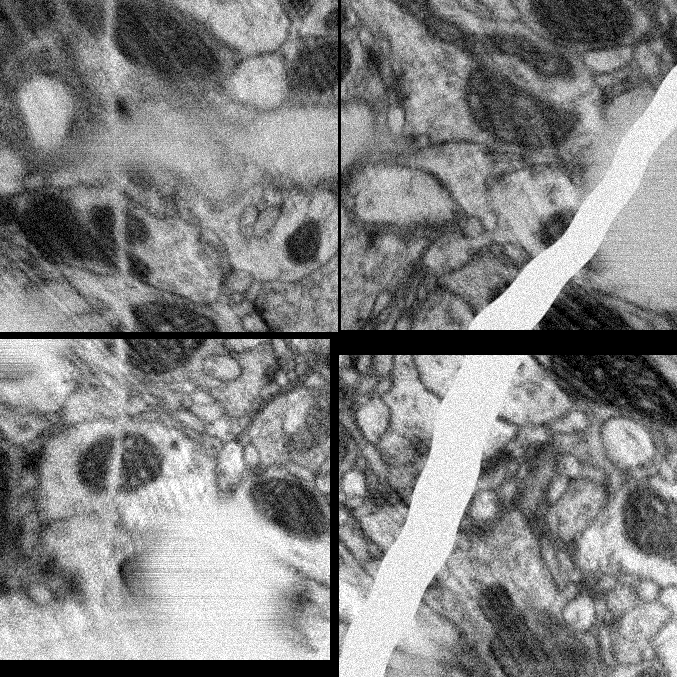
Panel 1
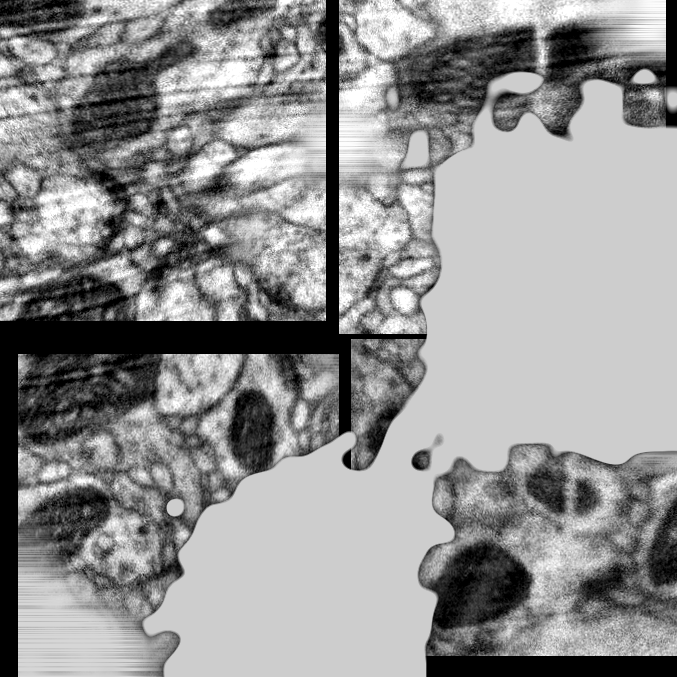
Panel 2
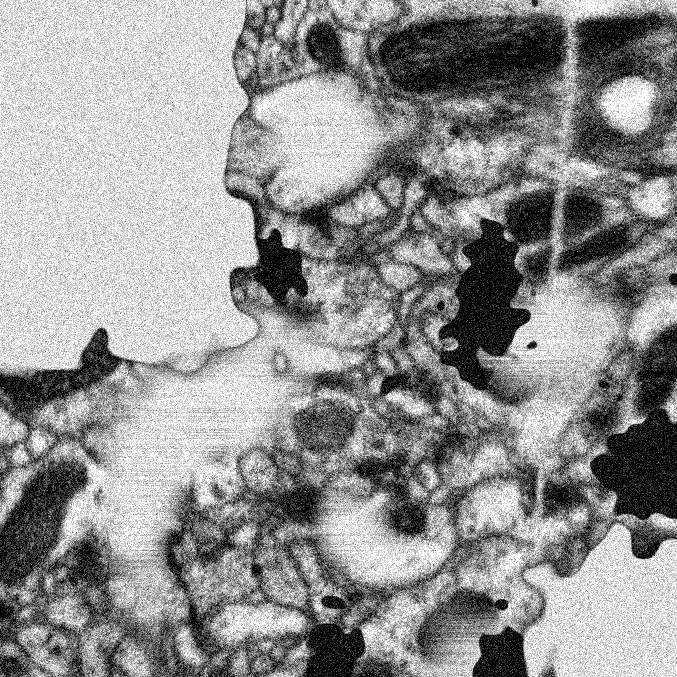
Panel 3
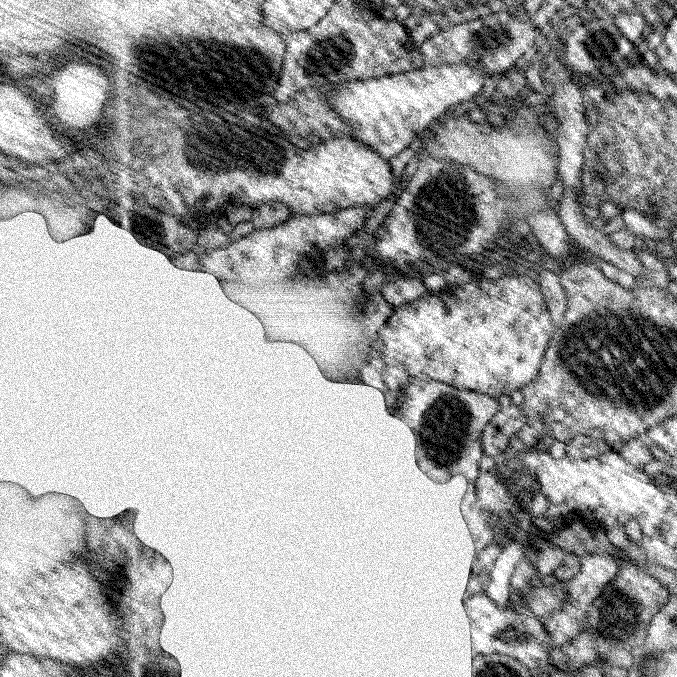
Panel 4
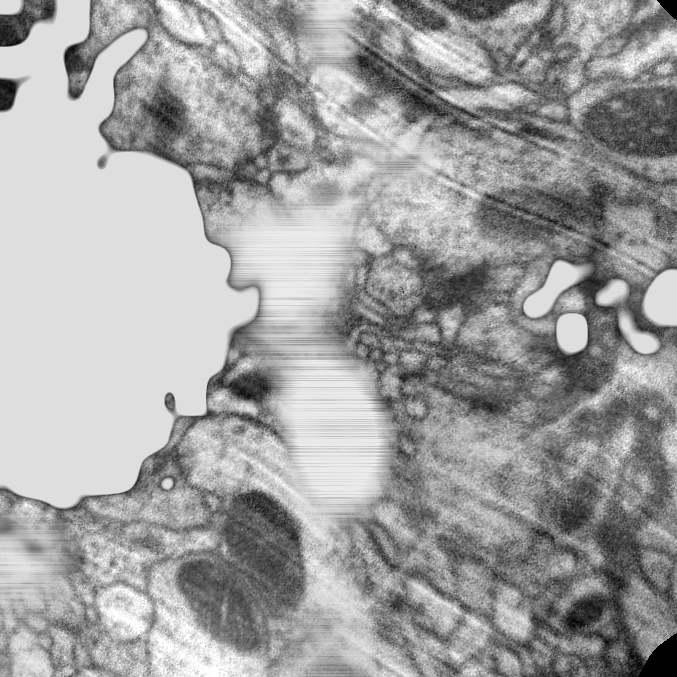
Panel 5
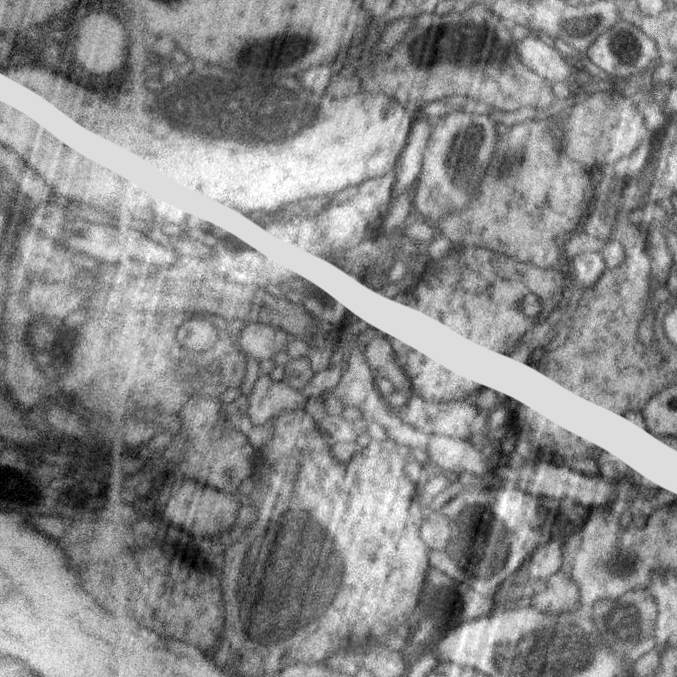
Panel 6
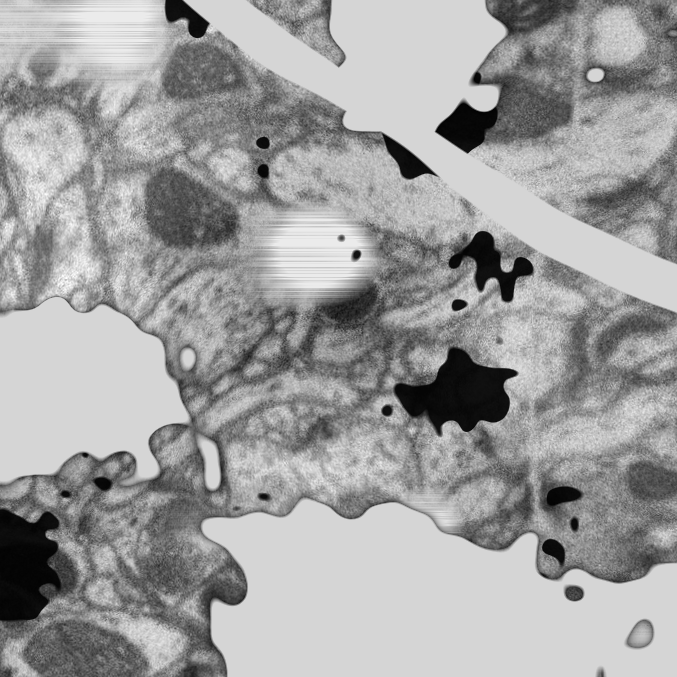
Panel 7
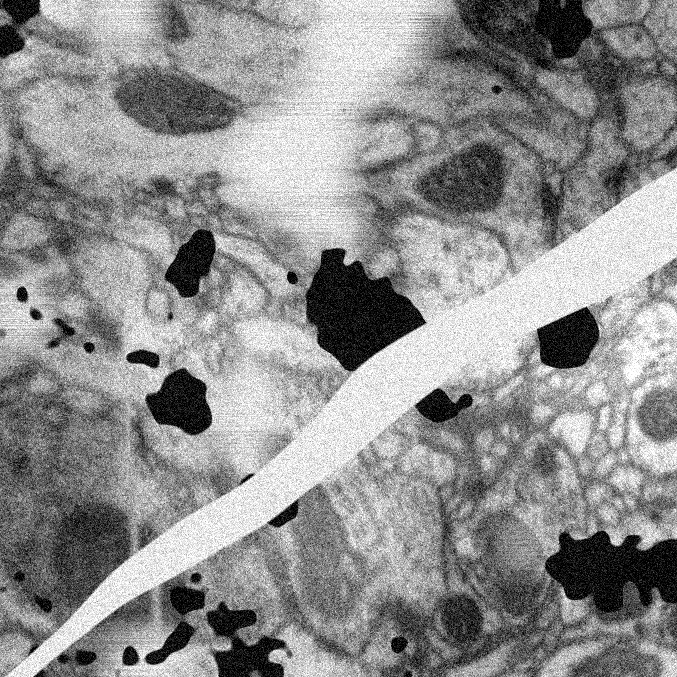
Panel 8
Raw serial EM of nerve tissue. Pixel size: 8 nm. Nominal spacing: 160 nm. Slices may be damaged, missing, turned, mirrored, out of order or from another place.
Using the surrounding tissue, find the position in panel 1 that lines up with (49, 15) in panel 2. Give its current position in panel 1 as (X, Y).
(585, 22)

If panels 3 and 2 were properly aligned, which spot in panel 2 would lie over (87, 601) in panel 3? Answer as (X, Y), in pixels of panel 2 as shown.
(105, 594)

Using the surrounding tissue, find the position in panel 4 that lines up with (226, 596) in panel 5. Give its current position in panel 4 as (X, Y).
(228, 86)

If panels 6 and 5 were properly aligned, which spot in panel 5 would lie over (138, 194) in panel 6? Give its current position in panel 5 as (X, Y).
(361, 592)

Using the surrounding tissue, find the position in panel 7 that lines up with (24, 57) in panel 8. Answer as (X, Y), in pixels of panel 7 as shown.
(660, 79)

